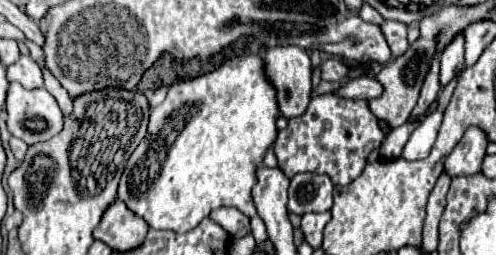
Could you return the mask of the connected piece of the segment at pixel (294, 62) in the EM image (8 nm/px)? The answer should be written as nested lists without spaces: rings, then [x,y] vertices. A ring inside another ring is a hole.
[[[273,46],[263,52],[263,72],[267,82],[277,92],[277,106],[285,118],[293,118],[305,112],[311,100],[311,60],[299,46]]]

